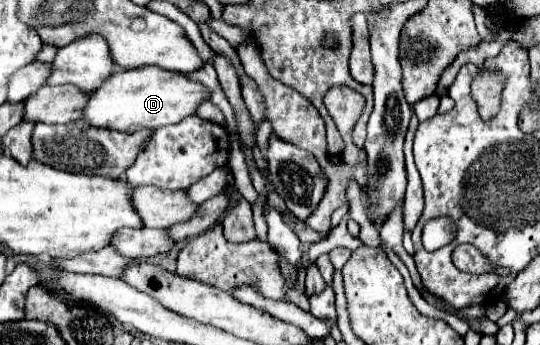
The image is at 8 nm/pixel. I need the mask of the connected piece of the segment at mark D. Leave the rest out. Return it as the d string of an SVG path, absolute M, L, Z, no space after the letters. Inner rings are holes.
M134 68L112 72L100 88L90 92L86 106L82 108L82 120L98 128L136 132L142 128L160 128L176 124L182 118L194 114L196 106L208 98L208 90L182 76L180 72L168 72L162 68Z

